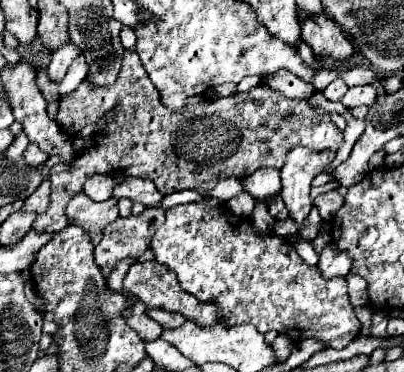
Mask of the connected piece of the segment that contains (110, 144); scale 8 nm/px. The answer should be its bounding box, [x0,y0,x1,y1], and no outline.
[33,50,343,232]

